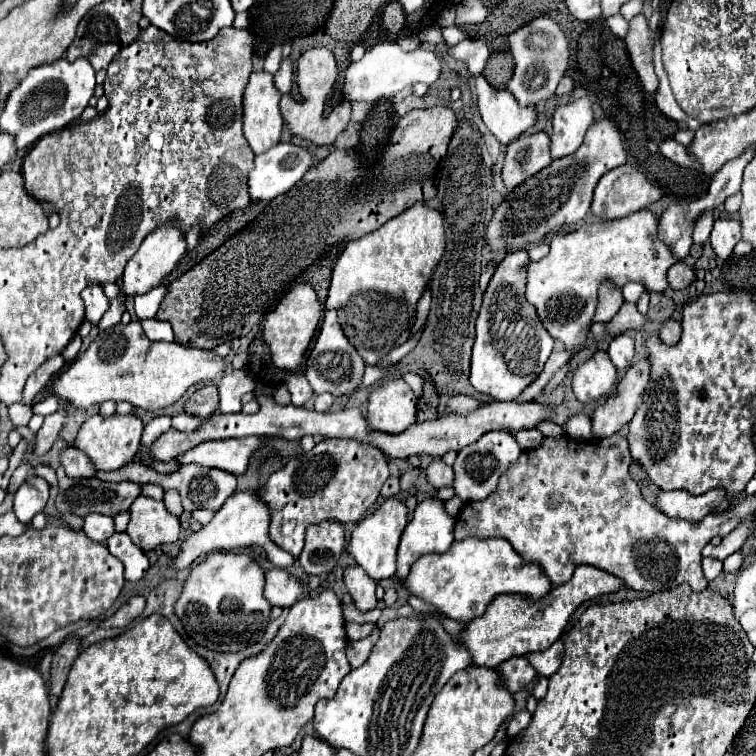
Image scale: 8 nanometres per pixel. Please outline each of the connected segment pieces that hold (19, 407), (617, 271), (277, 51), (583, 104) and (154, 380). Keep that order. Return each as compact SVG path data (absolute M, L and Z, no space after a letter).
M17 402L17 404L9 406L9 418L11 418L13 426L27 426L31 416L33 416L33 410L29 406L25 406L25 404Z
M639 210L609 224L581 224L573 232L559 230L551 238L549 254L525 266L525 300L535 306L539 320L555 340L563 340L567 348L585 340L597 306L597 290L603 280L611 280L619 288L627 282L641 282L653 292L665 292L669 288L667 268L677 260L673 252L655 238L657 222L659 218L649 210Z
M282 44L275 45L264 58L265 72L271 72L275 74L280 67L282 61Z
M581 98L571 104L559 106L553 114L551 156L563 158L575 152L583 144L583 136L593 122L595 118L589 98Z
M141 322L117 324L99 332L97 340L81 352L69 368L63 368L51 382L51 392L77 408L89 408L107 400L129 402L137 408L155 412L177 402L195 382L209 382L221 374L225 362L213 350L187 348L177 342L151 342L147 340Z

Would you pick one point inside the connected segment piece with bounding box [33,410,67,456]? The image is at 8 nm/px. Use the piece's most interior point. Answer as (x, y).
(47, 435)

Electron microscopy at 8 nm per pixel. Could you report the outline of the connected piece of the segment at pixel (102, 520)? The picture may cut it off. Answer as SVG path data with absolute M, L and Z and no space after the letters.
M91 514L85 516L85 526L83 532L93 540L93 542L105 542L115 530L113 530L113 518L103 516L103 514Z

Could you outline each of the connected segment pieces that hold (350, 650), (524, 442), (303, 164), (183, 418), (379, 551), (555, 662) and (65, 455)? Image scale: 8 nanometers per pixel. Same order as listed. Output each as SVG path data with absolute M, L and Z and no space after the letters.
M375 628L373 634L367 636L365 640L351 642L351 644L350 641L347 642L345 651L351 668L359 668L367 660L367 656L369 656L373 644L377 642L377 638L379 638L379 628Z
M531 428L531 430L519 430L519 432L515 434L515 440L517 440L517 444L519 444L523 450L529 450L529 448L535 448L535 446L541 444L543 434L541 434L539 430L535 430L535 428Z
M279 142L275 148L255 156L255 166L249 172L251 200L273 200L295 186L311 168L309 152L291 142Z
M219 410L213 412L213 414L207 416L207 418L191 416L191 414L187 414L187 412L179 412L177 416L173 416L173 428L179 430L179 432L195 432L195 430L199 430L209 418L213 418L215 414L219 414Z
M385 498L381 500L375 510L361 518L353 532L351 538L347 542L347 552L349 556L355 560L355 564L359 564L367 576L371 576L373 580L387 580L395 576L395 556L397 556L397 546L399 546L399 538L403 534L403 528L407 526L407 506L403 500L399 498Z
M557 640L553 646L549 646L547 650L541 652L531 652L527 654L529 664L535 668L535 672L539 676L553 676L553 672L557 672L557 668L561 666L561 656L563 656L563 642Z
M67 446L59 454L59 464L65 468L67 476L71 478L91 478L95 474L91 460L79 448L73 448L73 446Z

